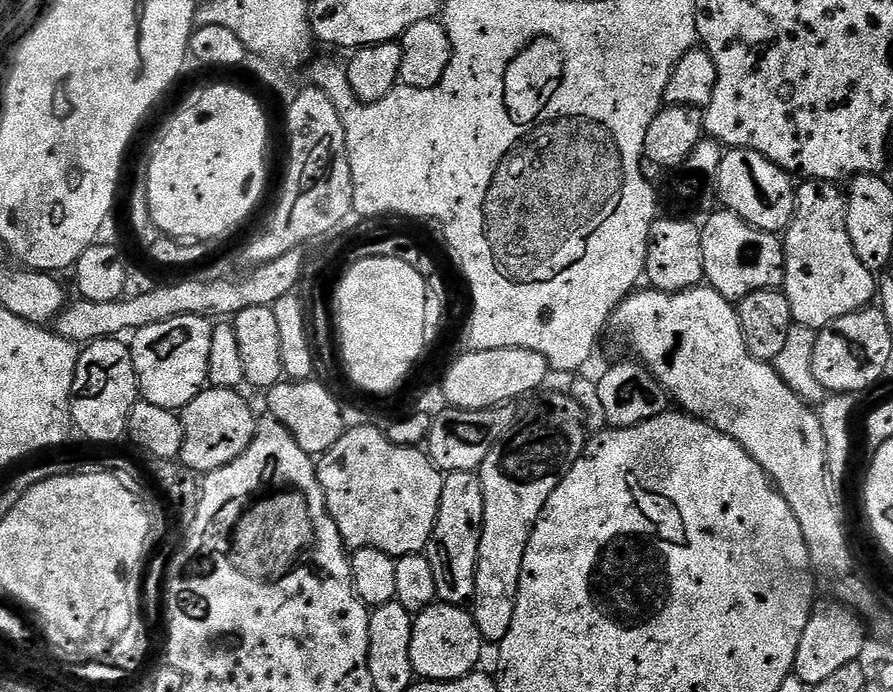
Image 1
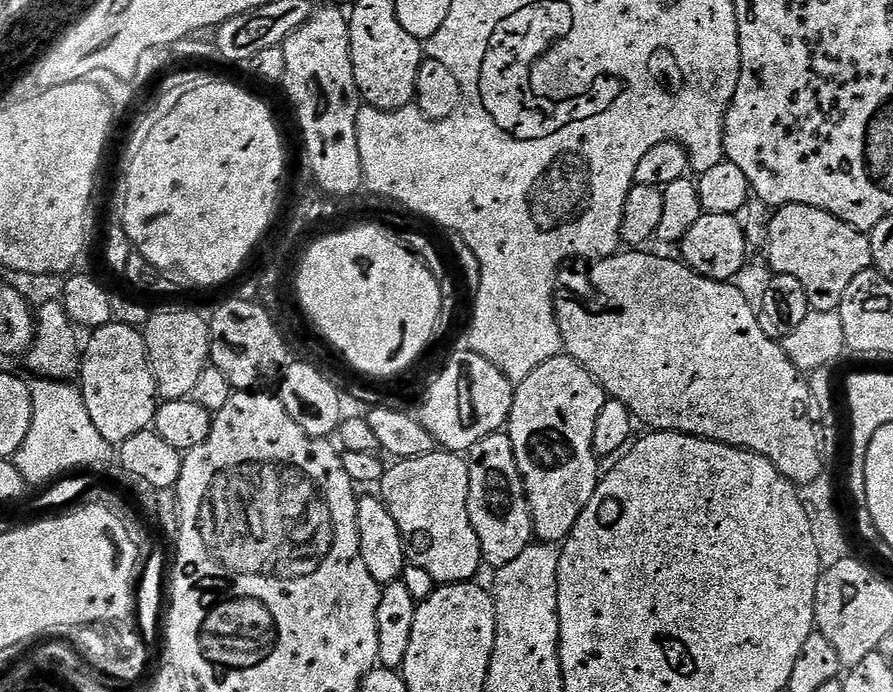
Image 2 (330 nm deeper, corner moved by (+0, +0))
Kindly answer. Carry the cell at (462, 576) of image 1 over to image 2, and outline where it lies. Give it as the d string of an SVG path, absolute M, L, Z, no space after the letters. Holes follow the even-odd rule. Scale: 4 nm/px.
M507 431L492 432L482 438L468 449L466 459L470 474L470 526L474 526L474 534L478 534L481 561L495 570L506 566L506 562L514 562L514 558L518 558L518 554L522 554L522 550L526 550L534 540L524 483L518 474L518 462L514 462L514 448L510 446Z

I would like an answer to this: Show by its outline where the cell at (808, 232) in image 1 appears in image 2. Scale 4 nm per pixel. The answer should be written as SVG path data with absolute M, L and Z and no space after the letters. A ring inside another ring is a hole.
M787 204L785 208L775 209L772 221L768 224L768 264L773 273L790 274L790 278L798 278L802 282L802 290L806 290L809 309L817 312L837 311L842 302L842 294L846 294L846 286L858 278L858 274L872 268L872 251L865 233L854 226L834 218L826 210L818 210L814 206Z

